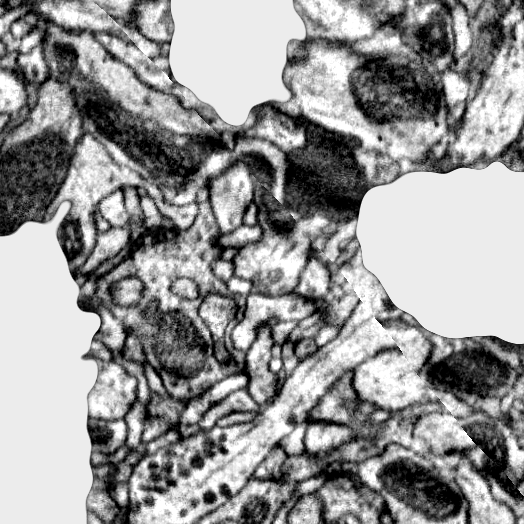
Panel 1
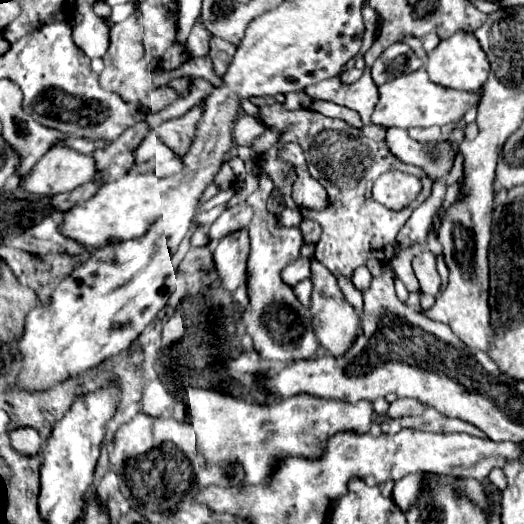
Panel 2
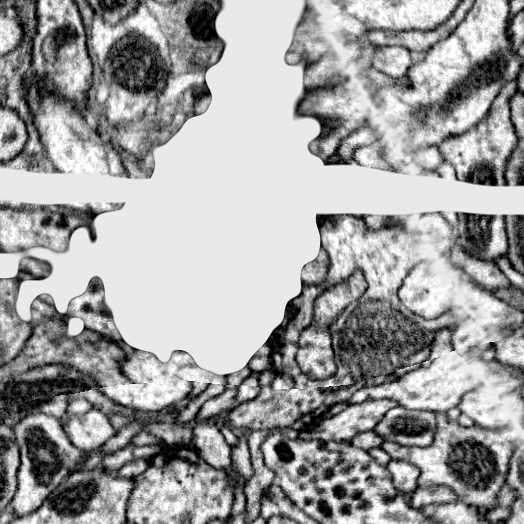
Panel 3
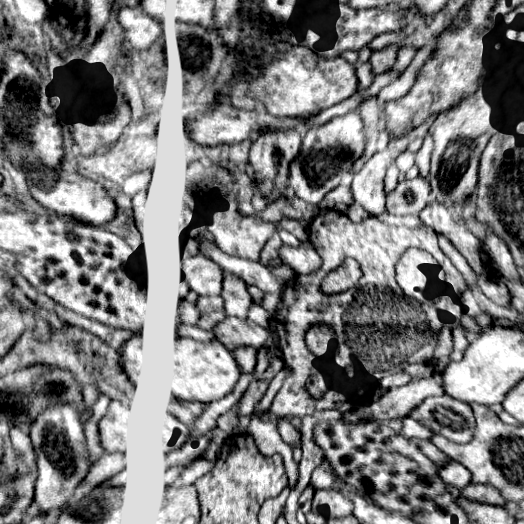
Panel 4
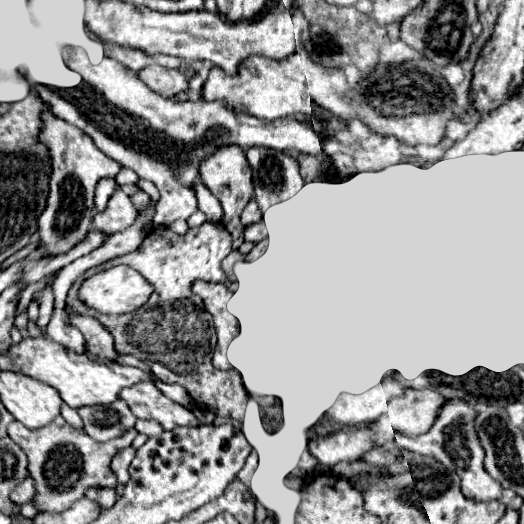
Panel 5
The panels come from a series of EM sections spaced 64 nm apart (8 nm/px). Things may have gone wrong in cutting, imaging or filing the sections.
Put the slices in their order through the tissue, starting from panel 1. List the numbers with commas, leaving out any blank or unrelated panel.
1, 2, 5, 3, 4

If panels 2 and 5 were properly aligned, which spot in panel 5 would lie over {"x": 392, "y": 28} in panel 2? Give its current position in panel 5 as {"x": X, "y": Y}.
{"x": 103, "y": 456}

